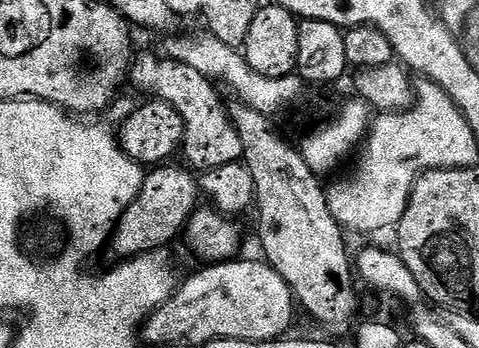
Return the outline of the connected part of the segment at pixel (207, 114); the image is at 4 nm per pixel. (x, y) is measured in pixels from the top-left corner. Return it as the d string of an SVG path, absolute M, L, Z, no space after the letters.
M138 55L131 69L131 84L133 80L139 91L146 92L146 97L162 100L164 104L170 104L172 108L179 110L185 127L183 156L185 152L186 158L190 160L188 163L194 169L201 168L200 171L206 173L215 167L240 161L242 154L239 134L229 121L229 113L223 100L221 104L221 96L216 92L218 89L214 81L199 74L199 70L191 70L191 66L179 63L178 60L164 59Z

